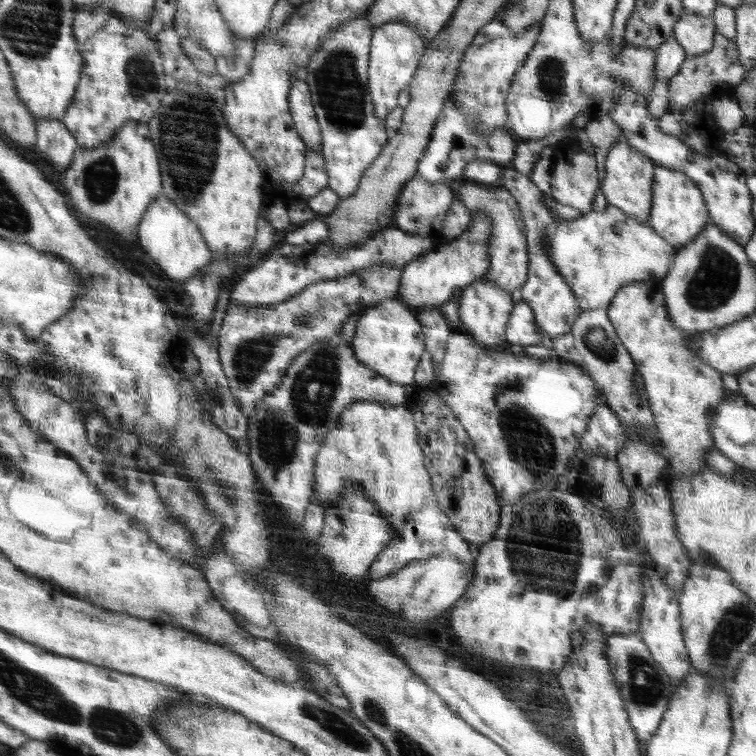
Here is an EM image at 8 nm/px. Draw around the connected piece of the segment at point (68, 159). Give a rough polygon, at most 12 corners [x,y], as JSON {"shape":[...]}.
{"shape":[[40,117],[38,148],[68,172],[78,138],[60,117]]}

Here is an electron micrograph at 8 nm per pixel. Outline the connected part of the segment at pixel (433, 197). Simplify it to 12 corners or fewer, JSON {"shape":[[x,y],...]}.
{"shape":[[451,181],[406,182],[392,226],[432,238],[453,202]]}

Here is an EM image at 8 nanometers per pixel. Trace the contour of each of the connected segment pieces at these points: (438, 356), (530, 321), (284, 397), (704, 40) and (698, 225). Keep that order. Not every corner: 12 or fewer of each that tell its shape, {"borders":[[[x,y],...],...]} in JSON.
{"borders":[[[437,307],[417,312],[438,375],[450,327]],[[524,301],[513,304],[505,330],[511,345],[542,342],[536,313]],[[341,333],[293,360],[248,416],[268,500],[302,524],[322,436],[405,385],[362,365]],[[682,9],[673,36],[686,58],[716,42],[712,15]],[[655,164],[648,224],[676,250],[704,232],[698,184]]]}

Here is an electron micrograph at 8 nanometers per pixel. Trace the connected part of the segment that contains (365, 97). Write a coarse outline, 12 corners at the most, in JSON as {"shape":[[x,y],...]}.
{"shape":[[367,16],[302,76],[318,104],[329,187],[358,190],[391,133],[374,115]]}

